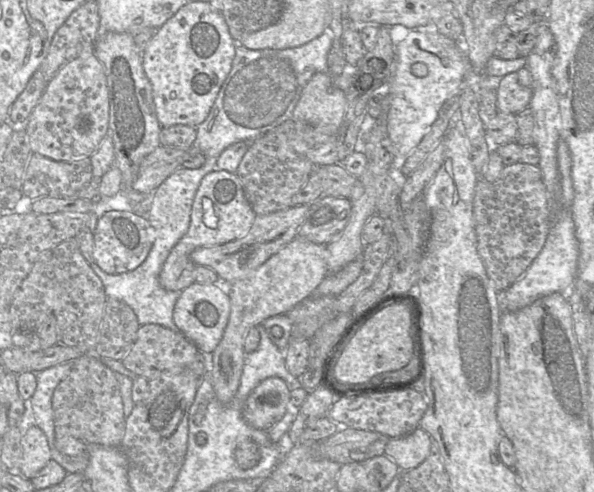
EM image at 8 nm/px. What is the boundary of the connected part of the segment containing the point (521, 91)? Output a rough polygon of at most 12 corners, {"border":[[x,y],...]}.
{"border":[[517,72],[501,77],[498,112],[516,114],[529,107],[532,88]]}

